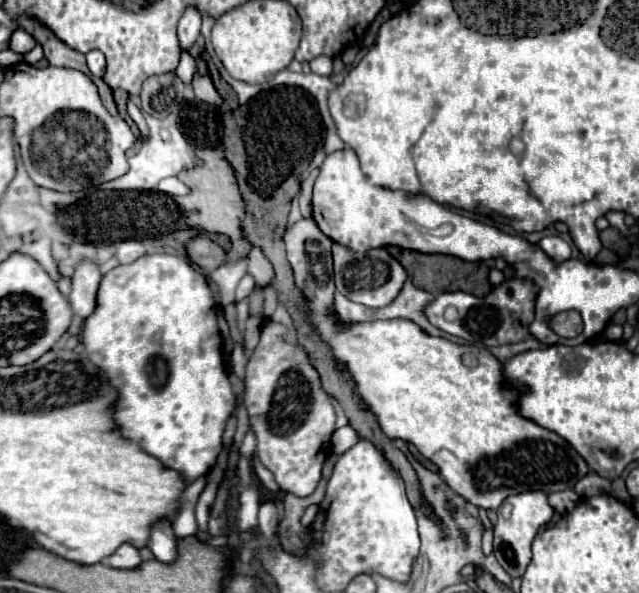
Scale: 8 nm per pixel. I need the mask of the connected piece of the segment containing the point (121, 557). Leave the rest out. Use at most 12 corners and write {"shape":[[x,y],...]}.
{"shape":[[121,545],[105,563],[115,569],[135,569],[141,561],[133,545]]}

